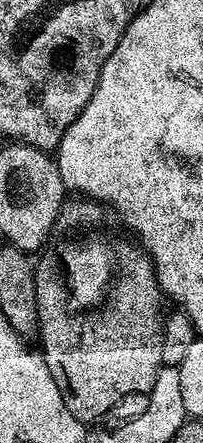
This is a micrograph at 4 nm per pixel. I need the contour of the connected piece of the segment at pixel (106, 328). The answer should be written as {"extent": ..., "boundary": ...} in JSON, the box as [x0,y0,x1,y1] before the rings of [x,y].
{"extent":[35,242,165,425],"boundary":[[[130,242],[124,245],[119,259],[117,255],[117,266],[113,271],[109,294],[94,313],[70,315],[63,308],[65,279],[62,274],[35,275],[35,312],[39,318],[37,339],[43,342],[41,354],[53,381],[57,381],[57,389],[61,389],[65,409],[84,425],[91,425],[94,419],[101,418],[106,411],[113,410],[122,399],[127,399],[130,395],[146,396],[153,389],[153,381],[157,381],[160,367],[164,366],[161,357],[161,329],[165,314],[165,296],[159,289],[155,268],[151,266],[147,252],[138,242]]]}

